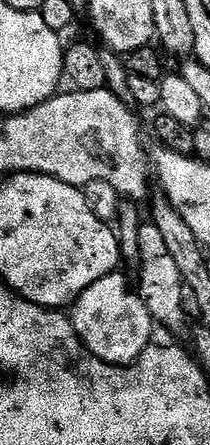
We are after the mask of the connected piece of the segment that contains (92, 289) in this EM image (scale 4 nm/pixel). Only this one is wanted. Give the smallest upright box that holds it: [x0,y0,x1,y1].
[69,272,152,366]

